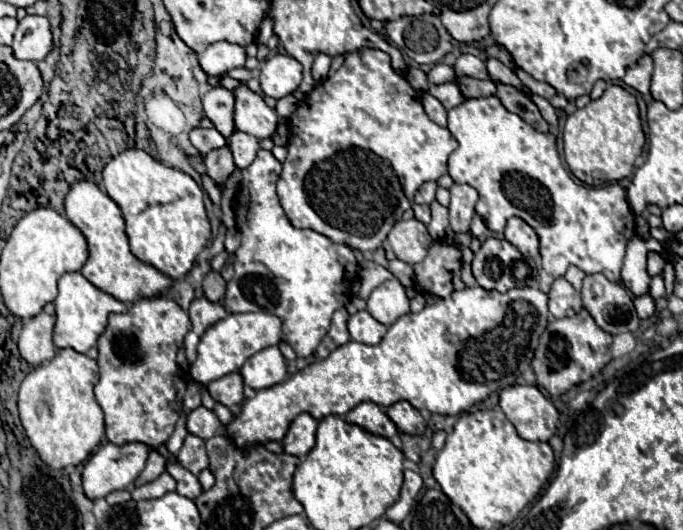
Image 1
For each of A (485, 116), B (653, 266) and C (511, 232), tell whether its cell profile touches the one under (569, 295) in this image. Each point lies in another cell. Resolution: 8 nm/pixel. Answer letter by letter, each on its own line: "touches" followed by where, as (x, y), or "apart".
A: touches (553, 281)
B: apart
C: apart

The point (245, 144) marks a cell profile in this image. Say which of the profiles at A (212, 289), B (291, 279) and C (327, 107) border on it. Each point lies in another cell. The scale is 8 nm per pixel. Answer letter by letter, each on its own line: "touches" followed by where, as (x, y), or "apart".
A: apart
B: touches (252, 160)
C: apart

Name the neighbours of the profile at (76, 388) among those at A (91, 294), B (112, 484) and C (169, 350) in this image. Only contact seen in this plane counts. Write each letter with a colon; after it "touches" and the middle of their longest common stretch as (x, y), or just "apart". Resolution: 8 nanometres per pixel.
A: touches (72, 349)
B: touches (93, 453)
C: touches (96, 399)

